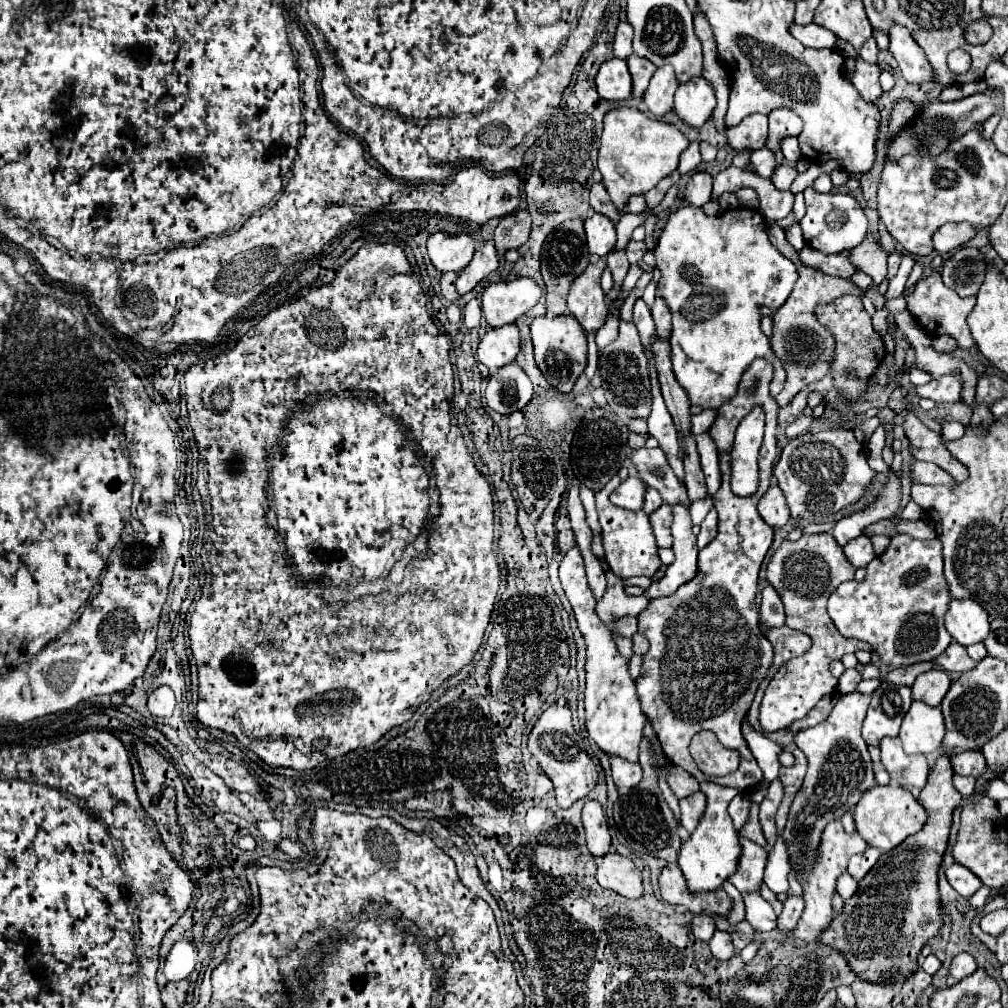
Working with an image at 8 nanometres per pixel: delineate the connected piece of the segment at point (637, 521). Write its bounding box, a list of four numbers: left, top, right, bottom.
[595,475,661,579]

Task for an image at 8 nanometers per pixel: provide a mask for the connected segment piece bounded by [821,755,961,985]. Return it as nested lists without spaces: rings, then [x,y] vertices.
[[[943,755],[937,759],[935,767],[929,773],[927,785],[919,793],[919,803],[929,813],[925,827],[919,833],[907,837],[895,849],[881,855],[881,859],[875,863],[875,867],[859,883],[859,889],[855,891],[855,895],[849,901],[845,901],[843,911],[839,915],[835,915],[835,919],[831,921],[825,935],[821,935],[821,943],[839,951],[847,959],[851,971],[861,981],[867,981],[873,985],[877,985],[877,983],[895,985],[901,979],[911,977],[917,971],[917,957],[921,955],[923,945],[929,939],[933,939],[939,933],[939,929],[943,927],[945,913],[943,913],[943,903],[939,897],[939,875],[937,873],[939,873],[945,849],[949,843],[953,811],[961,803],[961,795],[955,791],[951,777],[953,777],[953,769],[949,765],[949,755]]]

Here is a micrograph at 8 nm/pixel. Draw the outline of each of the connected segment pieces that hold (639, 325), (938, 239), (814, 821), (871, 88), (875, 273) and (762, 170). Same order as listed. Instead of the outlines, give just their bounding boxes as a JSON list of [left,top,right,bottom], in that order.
[[633,299,656,355],[933,223,975,255],[783,693,875,875],[851,61,883,103],[853,235,887,283],[751,149,773,177]]

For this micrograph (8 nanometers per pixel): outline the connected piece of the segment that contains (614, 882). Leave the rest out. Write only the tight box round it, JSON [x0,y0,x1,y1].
[595,853,641,897]

